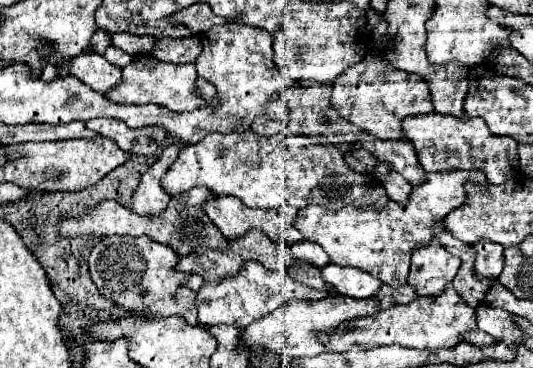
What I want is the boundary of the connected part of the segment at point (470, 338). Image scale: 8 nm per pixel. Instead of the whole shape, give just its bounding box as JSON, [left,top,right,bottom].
[459,330,497,347]

